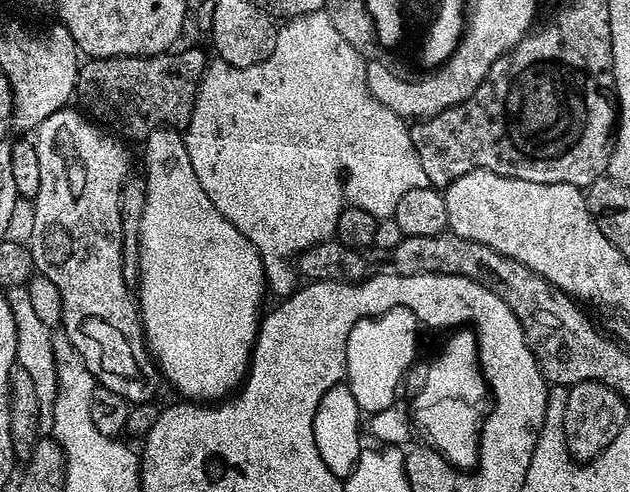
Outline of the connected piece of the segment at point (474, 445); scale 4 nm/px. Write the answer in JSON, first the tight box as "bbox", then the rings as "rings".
{"bbox":[409,327,489,471],"rings":[[[459,327],[448,337],[451,338],[444,343],[443,350],[432,359],[423,386],[409,401],[409,413],[414,428],[419,428],[430,448],[456,469],[471,471],[479,464],[479,432],[483,430],[483,419],[489,409],[489,390],[479,366],[479,344],[475,342],[474,332]]]}

